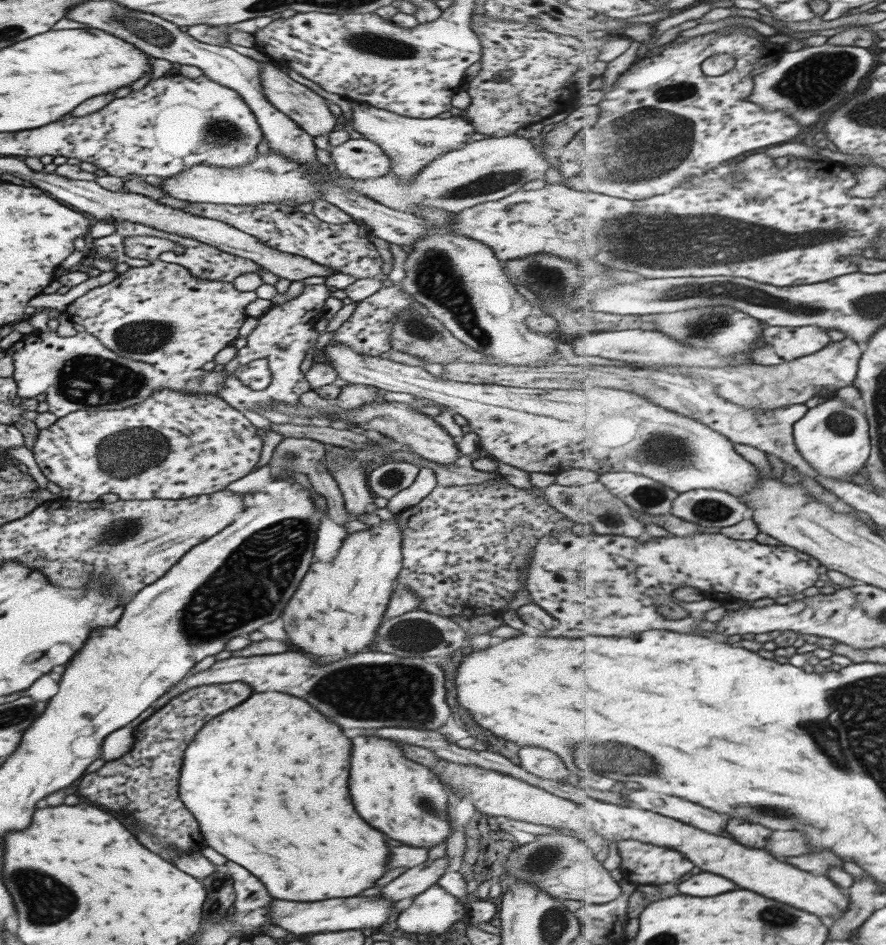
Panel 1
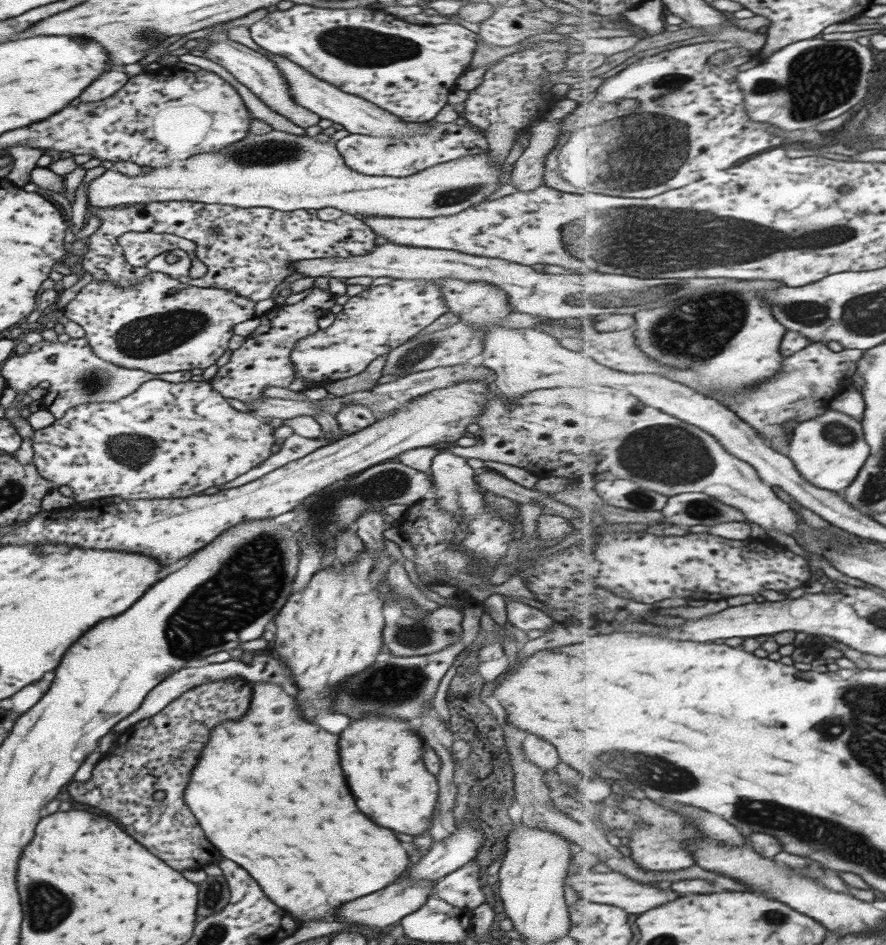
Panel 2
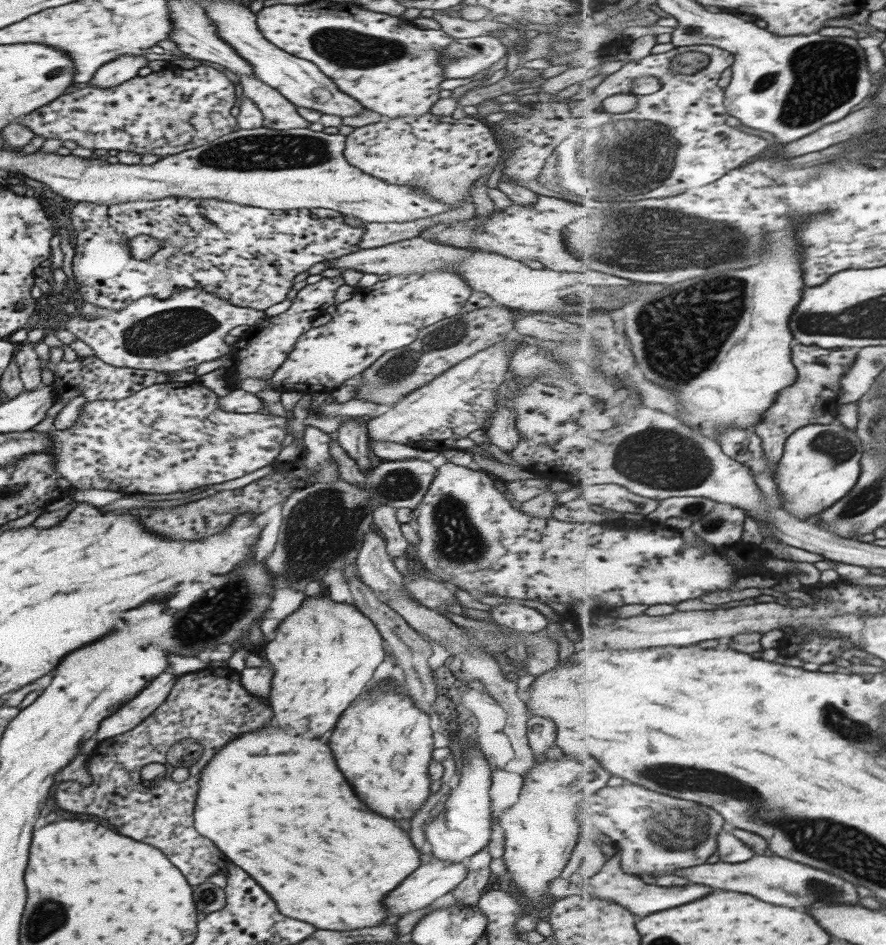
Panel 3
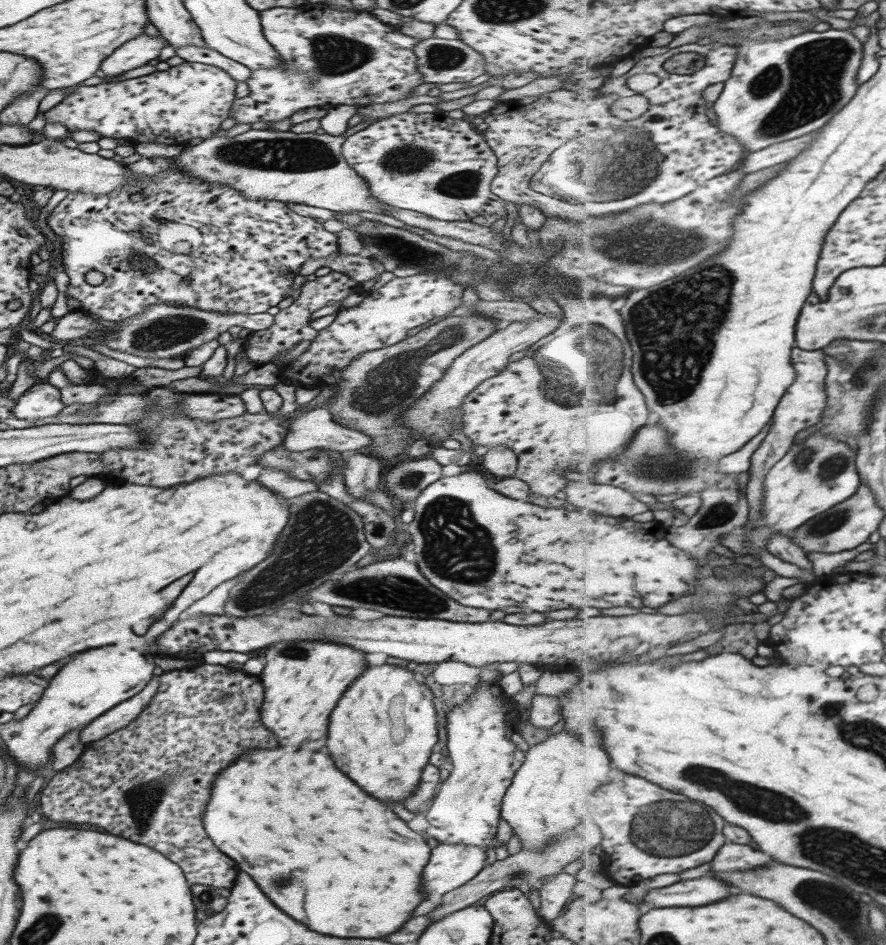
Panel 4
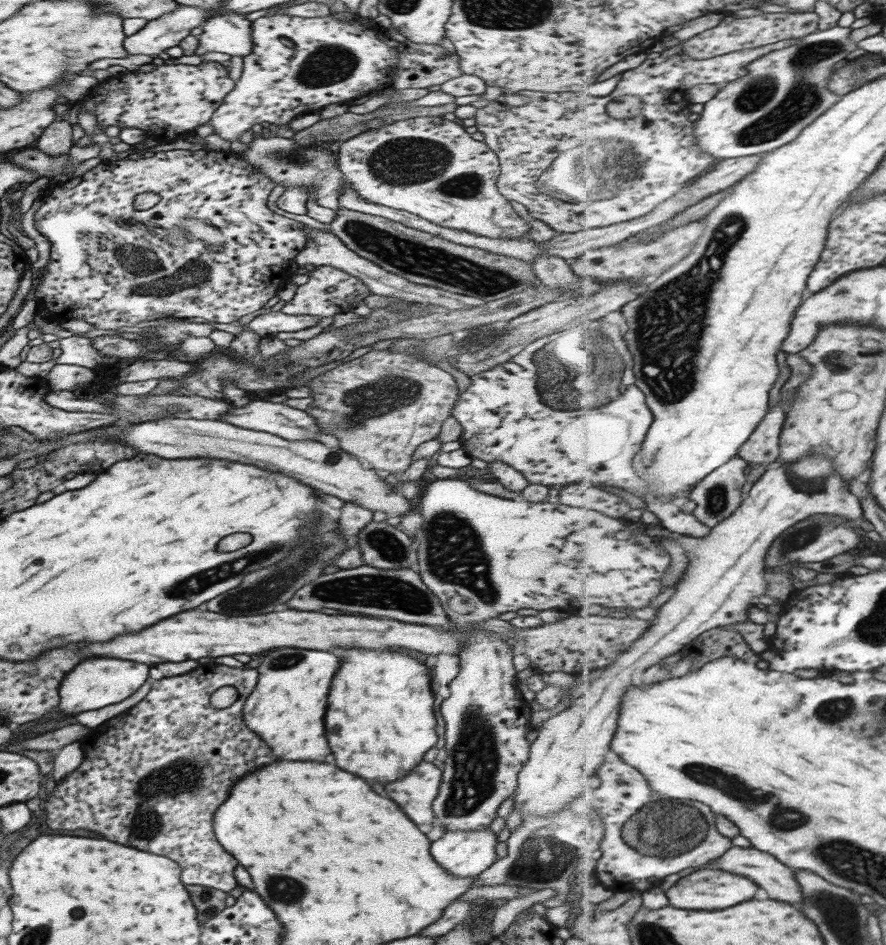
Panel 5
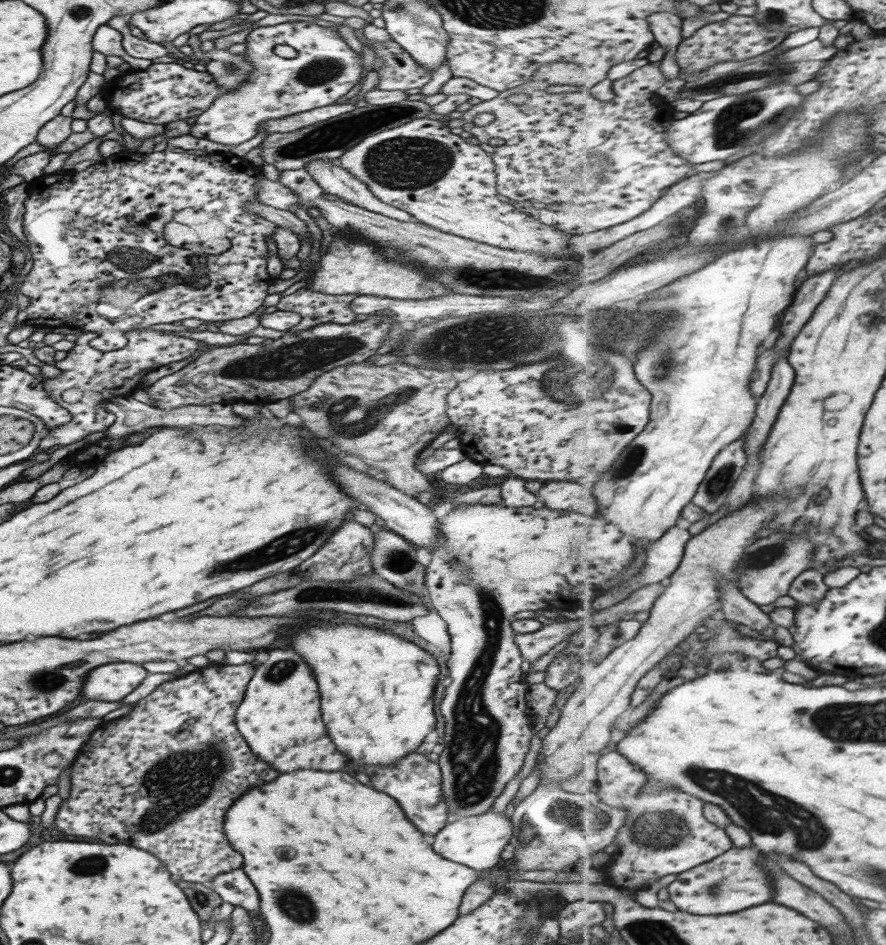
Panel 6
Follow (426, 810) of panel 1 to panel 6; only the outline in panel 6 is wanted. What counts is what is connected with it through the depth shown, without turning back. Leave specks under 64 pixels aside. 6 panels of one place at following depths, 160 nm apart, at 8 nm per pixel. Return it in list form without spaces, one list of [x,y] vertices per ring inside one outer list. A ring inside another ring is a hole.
[[[325,622],[323,626],[309,626],[295,634],[289,644],[309,666],[319,686],[321,718],[335,748],[347,756],[351,766],[393,764],[405,754],[413,752],[435,728],[433,715],[433,689],[437,682],[438,668],[435,659],[419,646],[399,636],[359,628],[349,624]]]

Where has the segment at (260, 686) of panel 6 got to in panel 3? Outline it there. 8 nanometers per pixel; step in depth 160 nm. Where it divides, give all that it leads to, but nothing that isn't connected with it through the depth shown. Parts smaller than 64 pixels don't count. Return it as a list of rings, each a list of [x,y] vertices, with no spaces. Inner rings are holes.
[[[305,596],[299,610],[289,614],[275,632],[275,638],[267,642],[263,648],[265,658],[271,662],[267,666],[273,666],[268,704],[273,710],[273,720],[277,726],[299,734],[299,736],[321,736],[323,732],[331,730],[331,726],[337,722],[341,710],[349,706],[351,700],[359,696],[359,692],[365,688],[373,676],[373,670],[383,660],[387,653],[381,647],[381,635],[369,617],[352,604],[335,602],[327,596]]]

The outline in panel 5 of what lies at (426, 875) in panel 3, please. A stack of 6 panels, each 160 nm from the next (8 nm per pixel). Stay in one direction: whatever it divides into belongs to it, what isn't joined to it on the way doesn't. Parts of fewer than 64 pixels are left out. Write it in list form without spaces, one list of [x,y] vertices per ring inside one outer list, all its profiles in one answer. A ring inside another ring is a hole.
[[[449,830],[435,842],[430,842],[429,852],[433,861],[445,869],[449,875],[467,878],[468,876],[481,875],[498,857],[495,855],[497,836],[489,830]]]

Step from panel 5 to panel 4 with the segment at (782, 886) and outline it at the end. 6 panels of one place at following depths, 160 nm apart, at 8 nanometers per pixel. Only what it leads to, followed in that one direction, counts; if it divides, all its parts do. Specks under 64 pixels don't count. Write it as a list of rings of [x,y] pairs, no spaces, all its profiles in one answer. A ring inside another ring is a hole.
[[[725,844],[723,850],[717,852],[715,860],[711,860],[710,867],[714,873],[731,872],[731,870],[751,870],[751,868],[761,868],[773,862],[767,854],[753,850],[750,845]]]

